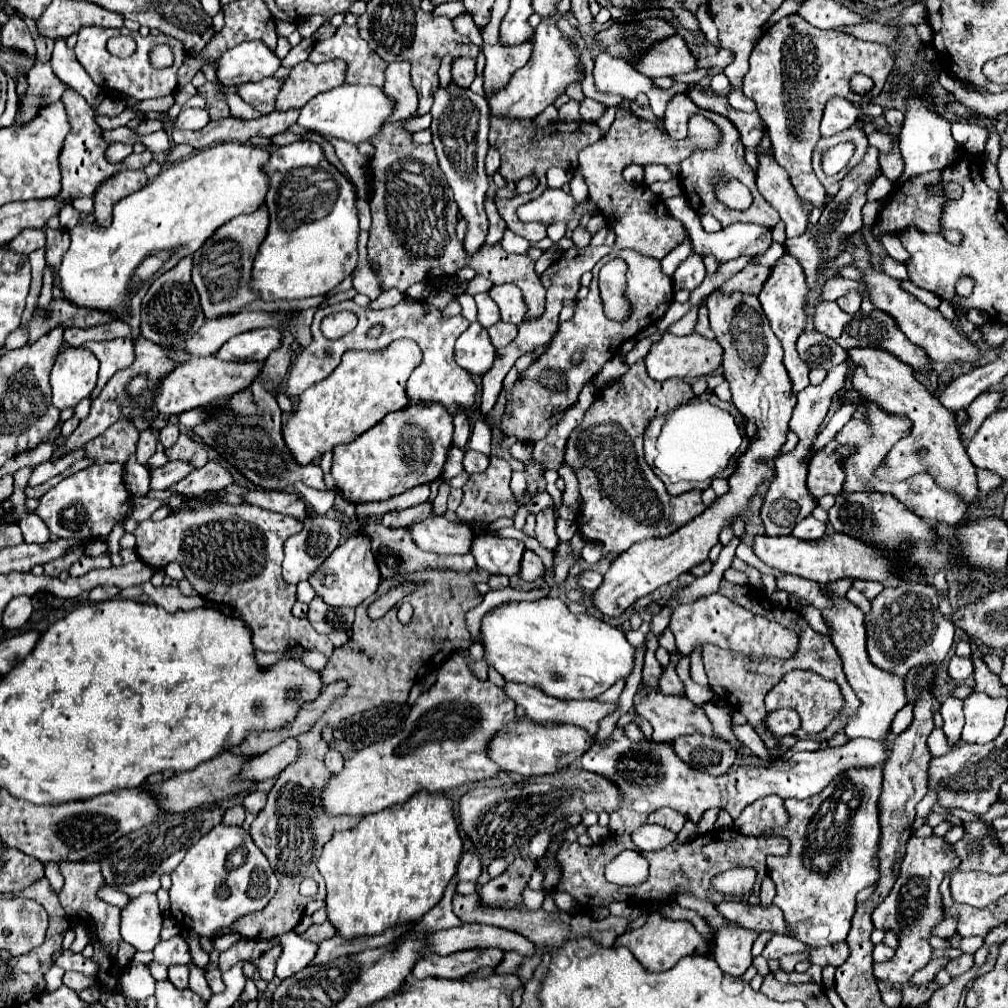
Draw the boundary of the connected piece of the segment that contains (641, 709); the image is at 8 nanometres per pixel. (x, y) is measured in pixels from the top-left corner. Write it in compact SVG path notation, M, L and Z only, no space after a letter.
M641 689L635 695L635 711L645 717L651 725L653 725L653 735L651 739L655 741L673 741L679 735L687 735L687 733L701 733L705 737L711 737L715 741L721 743L729 743L725 739L721 739L719 735L715 735L713 731L713 723L709 721L709 717L705 715L705 711L701 707L697 707L693 701L689 701L687 697L665 697L663 693L643 693Z

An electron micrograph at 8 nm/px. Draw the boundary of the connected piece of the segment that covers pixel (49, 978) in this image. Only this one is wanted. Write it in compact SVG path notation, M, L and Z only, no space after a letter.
M53 965L51 971L47 971L47 975L45 975L45 991L47 993L57 991L63 985L63 975L65 975L65 971L59 969L57 965Z

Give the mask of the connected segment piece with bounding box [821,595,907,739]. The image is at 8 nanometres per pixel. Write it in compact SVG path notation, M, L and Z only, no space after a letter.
M837 597L835 599L835 607L821 611L825 623L829 623L833 627L833 643L839 649L839 655L843 659L843 669L847 671L847 679L853 687L853 691L857 693L857 697L861 699L861 707L857 711L857 715L847 723L845 733L849 739L855 737L871 737L871 739L881 739L889 727L891 721L895 717L895 713L907 703L905 697L905 689L903 689L903 679L897 675L891 675L889 671L879 669L877 665L871 663L869 655L867 655L867 629L865 629L865 615L861 613L859 607L855 607L853 603L849 603L845 597Z

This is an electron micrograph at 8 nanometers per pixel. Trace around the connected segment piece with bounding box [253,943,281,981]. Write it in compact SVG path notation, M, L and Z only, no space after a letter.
M275 943L269 951L265 951L263 957L259 957L259 959L253 961L259 967L261 979L265 979L265 981L273 979L273 975L275 975L275 963L277 963L279 955L281 955L281 943Z

